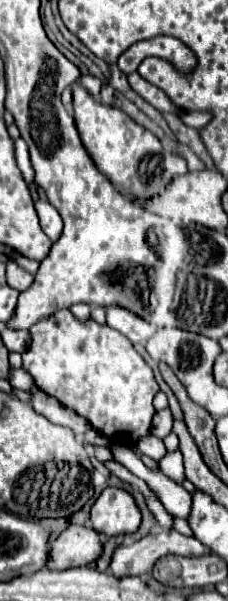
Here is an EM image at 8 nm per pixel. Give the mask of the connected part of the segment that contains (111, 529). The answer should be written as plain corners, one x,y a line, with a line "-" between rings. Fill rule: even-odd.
106,487
92,505
90,521
98,533
116,537
120,533
134,533
140,525
140,511
134,497
120,487

